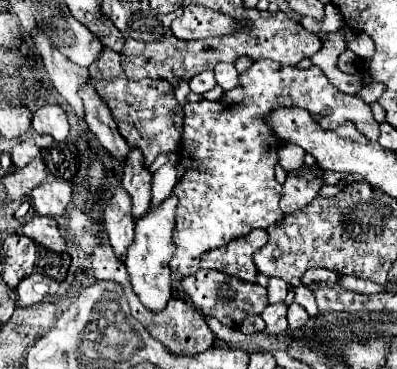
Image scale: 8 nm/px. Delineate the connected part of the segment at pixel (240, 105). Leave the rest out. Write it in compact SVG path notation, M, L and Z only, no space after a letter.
M259 60L239 74L239 80L241 84L217 102L201 100L183 106L179 178L173 186L179 206L175 210L177 250L169 262L171 274L195 274L203 252L221 248L255 228L267 228L283 216L279 208L281 184L275 184L273 172L281 142L265 124L265 114L279 106L303 106L313 114L331 108L333 114L319 118L319 126L333 130L343 122L353 122L369 140L379 138L379 124L373 120L369 104L357 96L339 92L317 66L299 70L295 66Z

